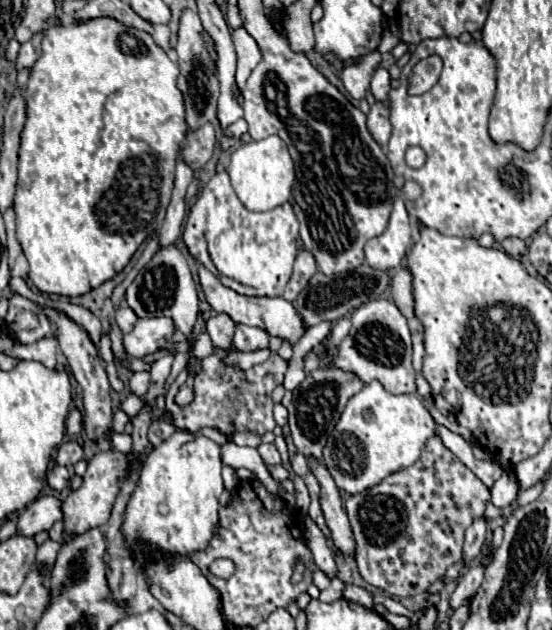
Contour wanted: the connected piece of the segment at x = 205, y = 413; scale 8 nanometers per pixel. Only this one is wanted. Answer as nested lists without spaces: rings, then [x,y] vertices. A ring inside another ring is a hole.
[[[215,350],[213,356],[201,360],[201,374],[195,376],[193,382],[193,402],[187,406],[181,406],[175,402],[175,396],[179,388],[185,384],[187,370],[183,370],[177,380],[167,390],[167,410],[171,412],[169,422],[185,428],[189,432],[195,432],[199,428],[215,428],[225,436],[233,436],[235,432],[255,432],[263,434],[267,430],[273,430],[277,424],[273,420],[273,402],[271,392],[275,386],[283,384],[283,374],[287,370],[287,362],[281,360],[277,354],[271,354],[265,364],[253,366],[249,372],[243,372],[233,366],[223,366],[221,360],[227,354],[227,350]]]

